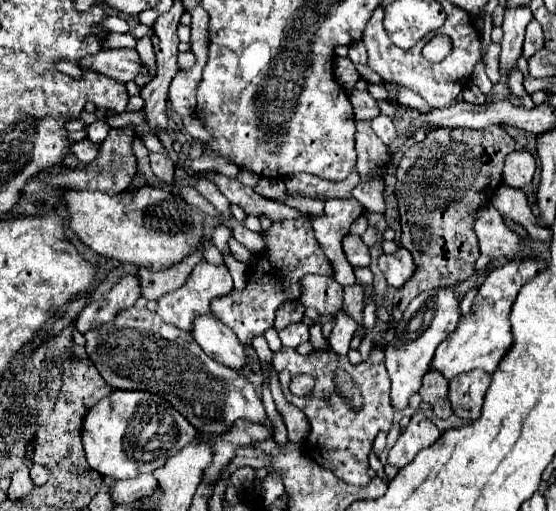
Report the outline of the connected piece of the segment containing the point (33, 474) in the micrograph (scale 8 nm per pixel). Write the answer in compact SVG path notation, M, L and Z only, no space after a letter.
M35 464L35 466L31 468L31 472L29 472L29 478L31 478L33 486L43 486L43 484L47 482L47 478L49 478L49 472L47 472L47 468Z

